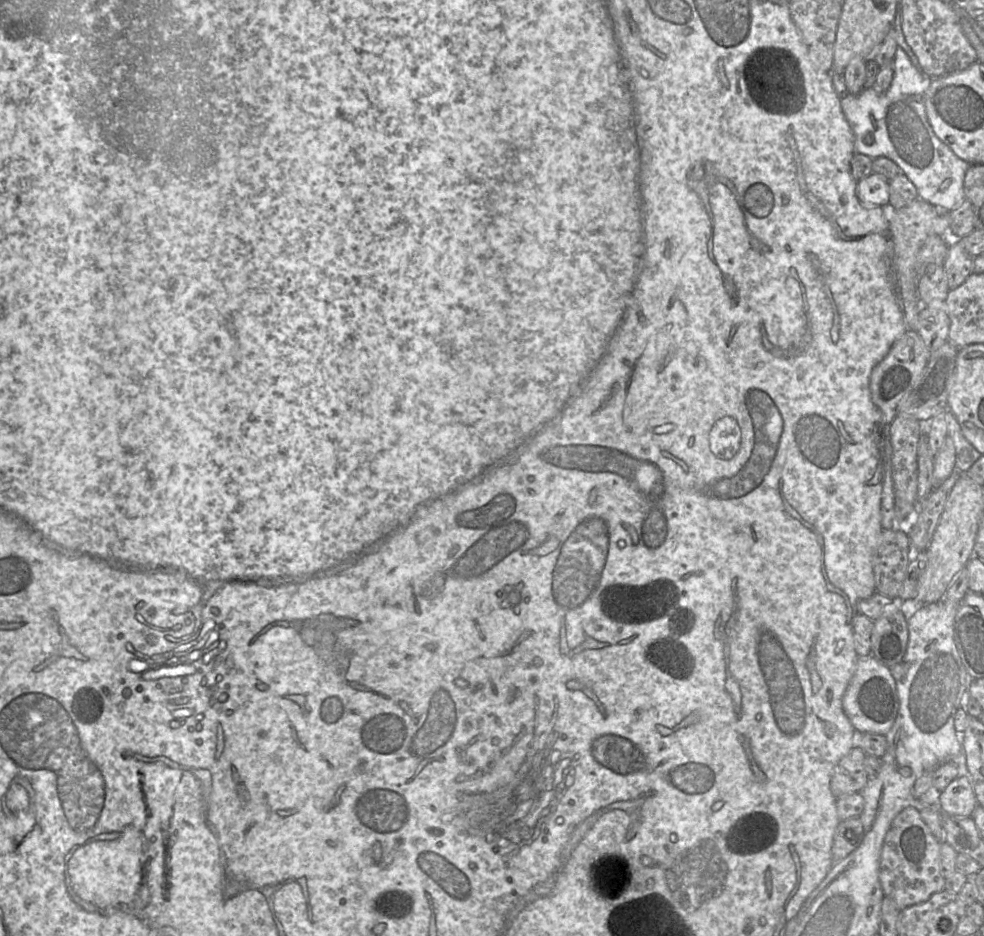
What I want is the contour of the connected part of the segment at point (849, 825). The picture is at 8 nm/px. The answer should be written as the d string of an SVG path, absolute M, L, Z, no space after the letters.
M859 817L841 820L834 833L833 861L840 861L852 853L860 845L863 836L864 829Z

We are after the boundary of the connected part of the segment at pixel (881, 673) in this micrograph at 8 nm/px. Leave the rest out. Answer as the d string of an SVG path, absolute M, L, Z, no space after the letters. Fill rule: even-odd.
M872 654L860 656L855 672L843 694L842 706L858 733L869 732L885 736L892 728L899 709L896 683L890 669Z

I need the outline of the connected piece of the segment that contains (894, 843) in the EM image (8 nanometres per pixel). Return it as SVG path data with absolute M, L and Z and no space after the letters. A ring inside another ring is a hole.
M913 806L904 808L890 824L880 855L879 880L884 896L892 899L899 910L925 902L934 893L944 890L945 878L940 872L940 841L922 821L919 810Z

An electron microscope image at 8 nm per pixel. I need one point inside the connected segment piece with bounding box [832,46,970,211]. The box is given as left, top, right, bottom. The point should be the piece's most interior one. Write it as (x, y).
(894, 124)

